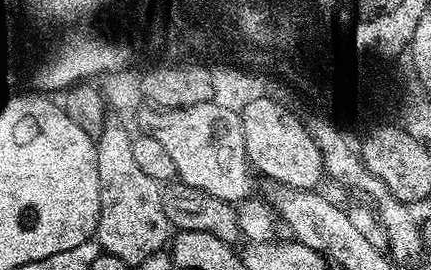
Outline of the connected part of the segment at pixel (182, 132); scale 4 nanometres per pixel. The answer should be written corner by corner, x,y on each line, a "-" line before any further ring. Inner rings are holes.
213,101
185,109
153,110
147,118
146,133
159,140
172,157
180,181
211,196
231,194
231,188
257,186
253,168
245,152
242,113
218,106

